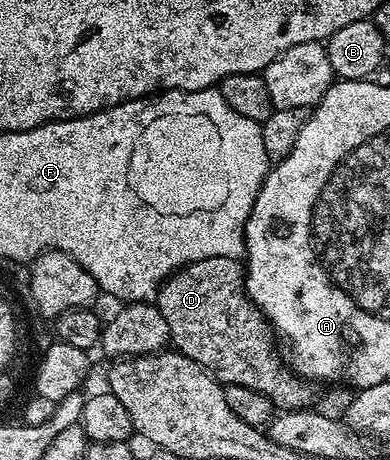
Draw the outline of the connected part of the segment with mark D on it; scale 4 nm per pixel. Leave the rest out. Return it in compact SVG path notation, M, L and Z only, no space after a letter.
M203 258L199 262L180 268L163 281L155 297L157 309L167 321L172 347L203 366L222 385L234 384L259 390L259 394L271 398L274 409L307 408L314 402L312 383L294 374L288 367L281 368L281 360L273 353L275 333L269 319L245 294L245 269L241 260L235 258Z

